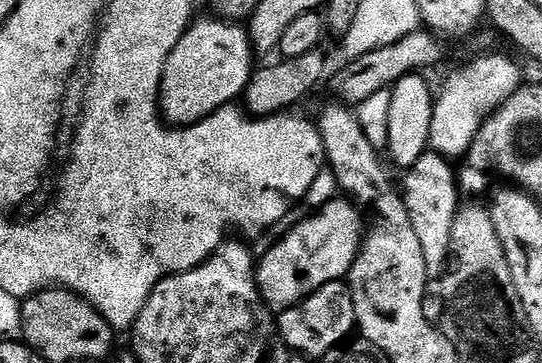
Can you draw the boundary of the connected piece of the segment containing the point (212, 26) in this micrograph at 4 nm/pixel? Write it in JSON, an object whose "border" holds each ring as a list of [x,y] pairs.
{"border":[[[198,19],[186,28],[161,71],[159,111],[166,125],[188,128],[205,120],[212,112],[232,105],[236,101],[233,99],[244,93],[255,71],[255,53],[248,31],[237,22],[208,19]]]}

